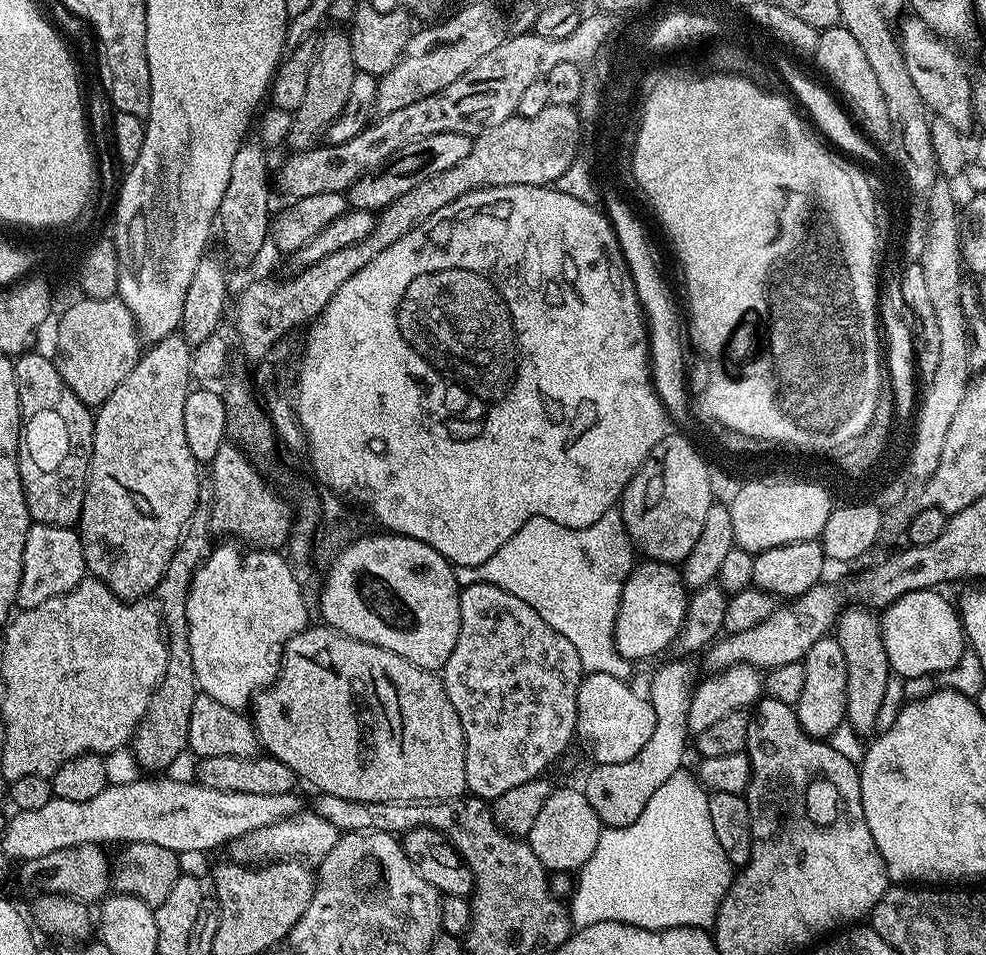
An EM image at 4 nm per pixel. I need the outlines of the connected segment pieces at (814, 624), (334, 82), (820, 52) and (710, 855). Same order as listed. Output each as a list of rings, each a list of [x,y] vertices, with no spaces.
[[[828,582],[815,584],[806,594],[781,603],[764,622],[750,630],[732,635],[721,635],[707,649],[708,664],[712,670],[723,670],[735,664],[749,664],[761,670],[786,666],[786,662],[801,662],[804,655],[818,642],[818,638],[833,631],[836,618],[842,611],[840,596]]]
[[[332,30],[316,44],[316,53],[310,66],[310,78],[306,82],[306,98],[302,98],[302,106],[292,117],[292,129],[286,141],[292,150],[305,150],[317,147],[330,125],[342,114],[346,106],[346,98],[350,98],[350,85],[354,82],[356,63],[352,38],[347,31]]]
[[[843,26],[823,29],[818,38],[814,59],[816,59],[817,66],[828,75],[827,83],[841,97],[844,95],[848,99],[847,107],[853,113],[856,111],[860,115],[859,127],[873,141],[891,141],[892,127],[890,126],[890,113],[886,110],[886,98],[882,98],[882,90],[878,86],[874,70],[870,66],[870,61],[866,59],[862,46],[858,46],[854,34],[850,34],[850,30],[846,30]]]
[[[681,770],[670,778],[666,778],[662,782],[662,786],[658,786],[658,790],[654,790],[654,794],[650,794],[650,802],[646,802],[646,810],[642,810],[642,814],[638,814],[638,818],[634,818],[634,822],[621,828],[605,827],[601,831],[598,846],[594,846],[594,854],[590,854],[587,862],[579,868],[578,875],[574,880],[574,891],[570,897],[573,929],[594,926],[598,922],[622,922],[623,924],[633,924],[636,928],[649,928],[655,932],[660,932],[663,928],[702,928],[708,930],[715,925],[718,906],[734,879],[734,866],[726,858],[726,853],[723,852],[718,837],[714,835],[714,826],[710,822],[709,793],[701,786],[697,777],[691,771],[688,772]]]

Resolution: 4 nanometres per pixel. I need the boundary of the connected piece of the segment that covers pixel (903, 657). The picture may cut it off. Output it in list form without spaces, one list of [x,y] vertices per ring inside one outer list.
[[[927,588],[906,594],[898,598],[887,608],[883,609],[879,617],[880,629],[882,630],[882,642],[886,646],[888,661],[893,673],[899,676],[932,676],[945,672],[947,668],[956,668],[966,651],[964,627],[960,624],[957,609],[943,596],[943,591]]]

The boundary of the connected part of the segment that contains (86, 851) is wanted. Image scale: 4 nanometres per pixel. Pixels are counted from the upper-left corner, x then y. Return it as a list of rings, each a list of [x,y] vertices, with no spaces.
[[[79,844],[66,850],[54,850],[43,858],[25,860],[19,865],[20,884],[32,894],[68,896],[81,902],[100,902],[110,892],[110,856],[101,845]]]

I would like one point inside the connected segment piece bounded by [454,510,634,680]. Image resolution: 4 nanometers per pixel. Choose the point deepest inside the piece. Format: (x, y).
(572, 578)

